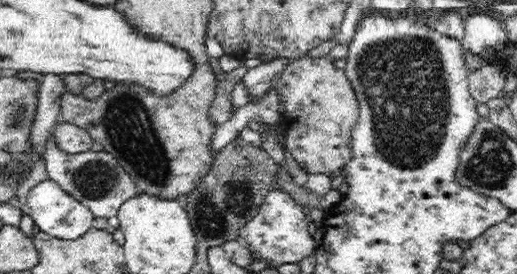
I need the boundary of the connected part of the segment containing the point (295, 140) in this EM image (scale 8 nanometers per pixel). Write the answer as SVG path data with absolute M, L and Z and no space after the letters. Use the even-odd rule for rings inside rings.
M303 56L285 64L274 88L287 114L285 118L289 118L289 140L285 140L287 150L302 170L307 174L326 175L343 170L350 162L351 132L360 115L356 93L347 73L337 70L327 58L311 60ZM291 130L299 134L293 134Z

